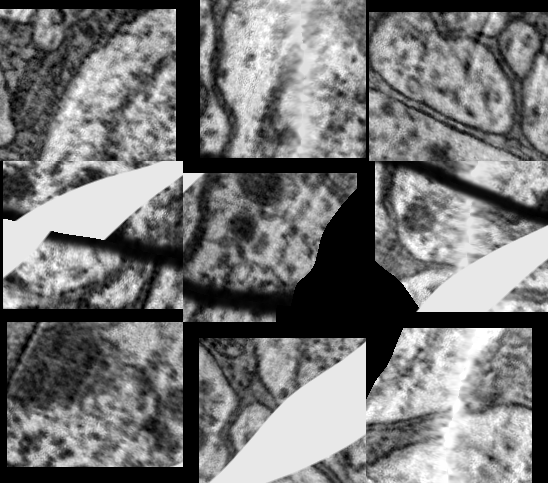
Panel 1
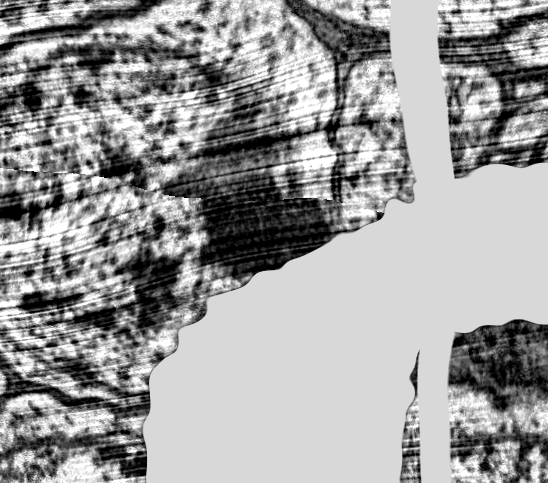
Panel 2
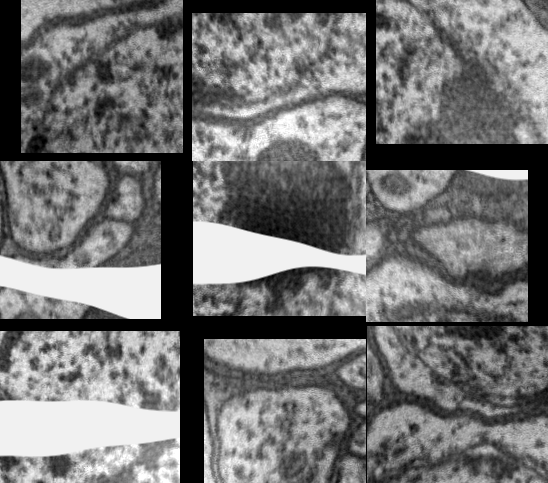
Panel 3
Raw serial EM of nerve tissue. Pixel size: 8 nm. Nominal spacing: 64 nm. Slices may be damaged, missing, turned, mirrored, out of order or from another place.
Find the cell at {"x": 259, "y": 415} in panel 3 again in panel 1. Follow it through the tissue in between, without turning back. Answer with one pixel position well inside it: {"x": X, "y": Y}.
{"x": 465, "y": 80}

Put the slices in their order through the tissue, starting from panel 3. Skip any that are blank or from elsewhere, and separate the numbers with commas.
3, 2, 1

